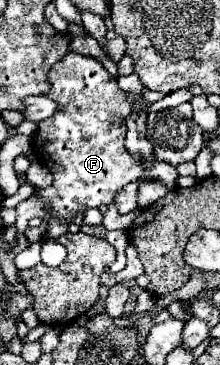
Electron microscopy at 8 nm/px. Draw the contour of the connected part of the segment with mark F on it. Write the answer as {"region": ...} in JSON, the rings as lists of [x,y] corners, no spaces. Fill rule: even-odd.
{"region":[[[70,52],[50,68],[48,84],[48,98],[52,98],[58,108],[52,118],[38,124],[38,132],[34,136],[34,156],[50,168],[54,182],[42,190],[36,190],[34,196],[16,206],[18,234],[24,234],[30,218],[42,218],[46,222],[50,216],[62,216],[72,220],[86,208],[110,204],[116,192],[120,192],[128,182],[154,180],[166,186],[176,184],[178,172],[168,162],[162,162],[156,156],[142,160],[128,154],[124,146],[126,128],[114,126],[112,118],[128,116],[132,112],[132,104],[128,104],[118,82],[108,74],[102,62]],[[48,204],[52,210],[44,210]]]}

